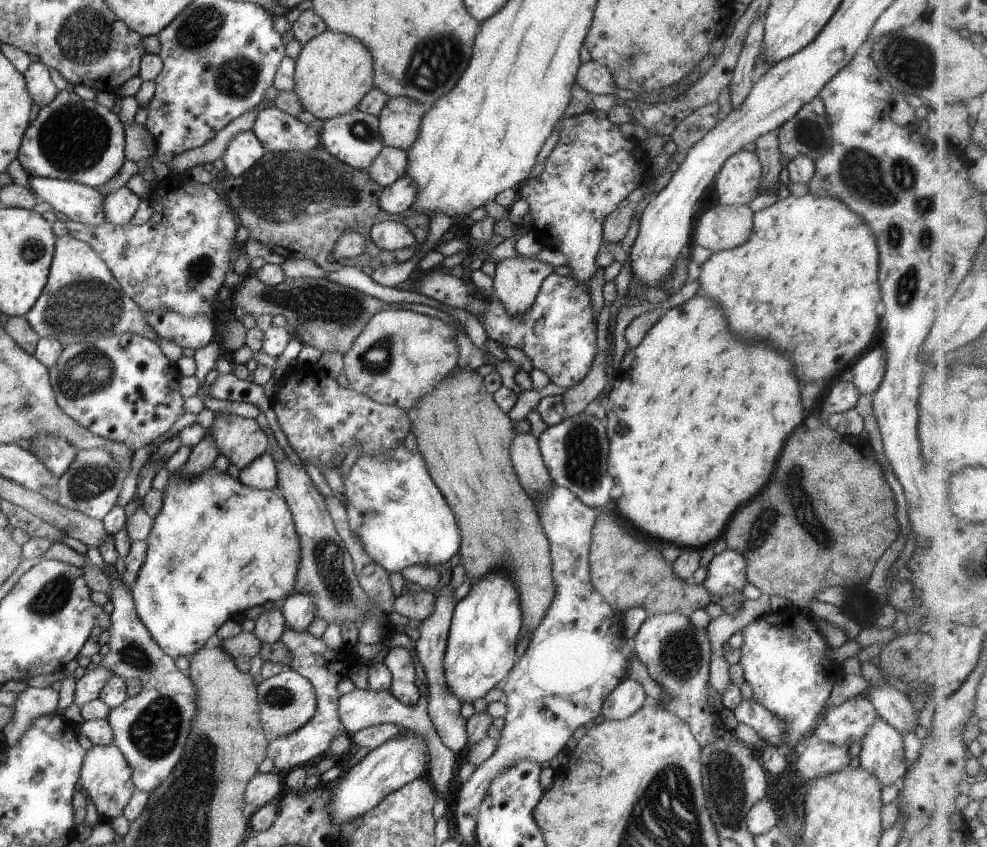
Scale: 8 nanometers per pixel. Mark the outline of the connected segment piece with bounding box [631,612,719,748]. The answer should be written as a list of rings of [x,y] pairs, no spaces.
[[[673,612],[651,614],[640,624],[631,643],[634,656],[645,665],[651,680],[669,696],[669,700],[659,700],[658,705],[688,723],[699,748],[717,740],[713,726],[715,719],[719,719],[719,712],[713,711],[707,701],[708,662],[711,662],[707,626],[697,630],[689,624],[687,617]]]

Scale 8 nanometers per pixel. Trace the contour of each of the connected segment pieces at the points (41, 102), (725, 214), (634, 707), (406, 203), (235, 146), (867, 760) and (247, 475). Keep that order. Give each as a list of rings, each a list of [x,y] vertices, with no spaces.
[[[31,62],[25,72],[22,72],[25,90],[27,90],[29,98],[33,100],[33,104],[37,104],[40,107],[49,104],[58,92],[45,67],[43,63]]]
[[[717,205],[697,220],[691,242],[712,253],[735,248],[749,238],[752,216],[747,205]]]
[[[623,679],[604,698],[600,708],[600,715],[604,720],[623,720],[637,712],[649,701],[639,682]]]
[[[404,174],[383,187],[377,198],[377,204],[383,212],[395,214],[409,210],[413,200],[415,200],[415,184],[407,174]]]
[[[251,130],[237,132],[235,136],[229,138],[221,156],[224,173],[229,173],[235,178],[241,176],[263,156],[263,151],[264,148]]]
[[[876,716],[861,738],[858,766],[873,774],[881,787],[897,784],[905,772],[904,754],[911,742]]]
[[[265,451],[240,470],[238,480],[241,484],[257,490],[272,490],[276,487],[277,472],[271,454]]]

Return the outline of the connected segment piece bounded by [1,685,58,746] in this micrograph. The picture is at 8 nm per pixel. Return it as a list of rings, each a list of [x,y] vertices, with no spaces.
[[[25,687],[17,694],[13,702],[13,720],[7,722],[1,731],[6,737],[6,745],[13,746],[29,724],[33,724],[35,718],[54,713],[57,707],[58,694],[51,687],[34,688]]]

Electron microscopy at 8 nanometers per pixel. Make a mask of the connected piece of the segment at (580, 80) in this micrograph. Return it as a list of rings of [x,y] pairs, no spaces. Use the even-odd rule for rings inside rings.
[[[591,59],[579,65],[574,82],[585,92],[595,95],[611,95],[614,90],[619,89],[615,86],[609,70]]]

